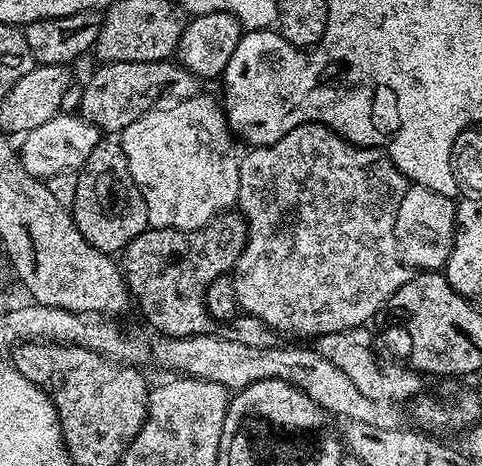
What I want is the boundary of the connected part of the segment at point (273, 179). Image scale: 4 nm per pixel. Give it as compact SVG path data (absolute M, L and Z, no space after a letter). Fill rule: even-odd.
M299 124L295 130L282 134L277 140L266 142L261 148L250 147L248 151L246 156L244 153L240 157L241 173L236 203L241 215L245 217L247 242L231 273L238 309L242 313L249 313L261 319L266 326L273 328L277 333L290 332L293 336L316 338L368 325L370 323L368 320L380 308L382 311L388 305L391 294L395 294L399 286L406 284L411 275L409 265L401 258L395 234L395 218L399 214L399 206L407 190L411 187L410 181L406 180L405 175L391 162L388 151L380 148L361 148L357 144L347 142L322 124Z

